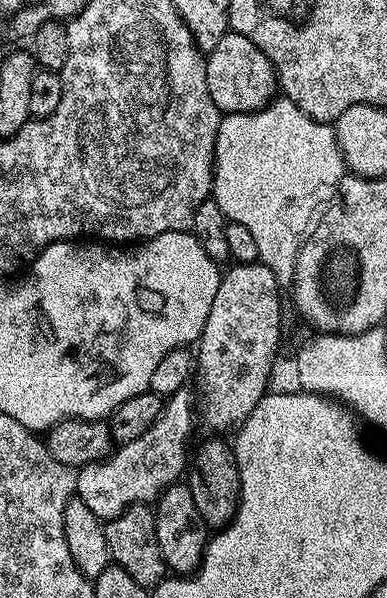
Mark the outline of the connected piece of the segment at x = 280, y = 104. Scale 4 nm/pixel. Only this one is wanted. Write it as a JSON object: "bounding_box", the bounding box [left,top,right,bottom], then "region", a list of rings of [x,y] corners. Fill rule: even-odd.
{"bounding_box":[212,97,346,288],"region":[[[277,97],[265,108],[258,109],[255,112],[227,113],[218,123],[217,140],[214,143],[214,187],[212,189],[212,198],[220,206],[220,210],[224,212],[227,221],[244,226],[249,234],[252,235],[252,238],[256,241],[259,263],[268,266],[272,270],[272,274],[276,275],[279,287],[286,288],[293,283],[299,250],[303,248],[304,242],[311,236],[312,230],[321,220],[327,204],[337,195],[338,184],[345,174],[346,167],[333,127],[325,121],[317,121],[304,114],[295,103],[286,97]]]}

